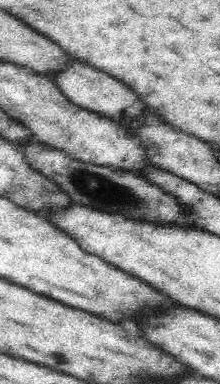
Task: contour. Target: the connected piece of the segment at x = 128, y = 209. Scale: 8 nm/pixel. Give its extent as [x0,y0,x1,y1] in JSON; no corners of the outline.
[17,138,191,224]

